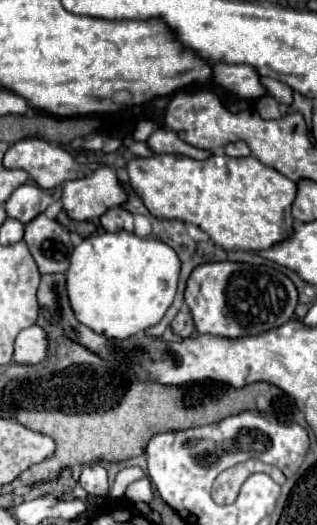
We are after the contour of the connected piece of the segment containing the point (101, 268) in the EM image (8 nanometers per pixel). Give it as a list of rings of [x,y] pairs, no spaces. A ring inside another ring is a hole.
[[[94,233],[86,237],[72,253],[70,269],[66,271],[66,291],[74,315],[80,323],[110,339],[126,339],[156,325],[174,301],[180,277],[180,261],[166,243],[158,239],[140,239],[134,233]]]

